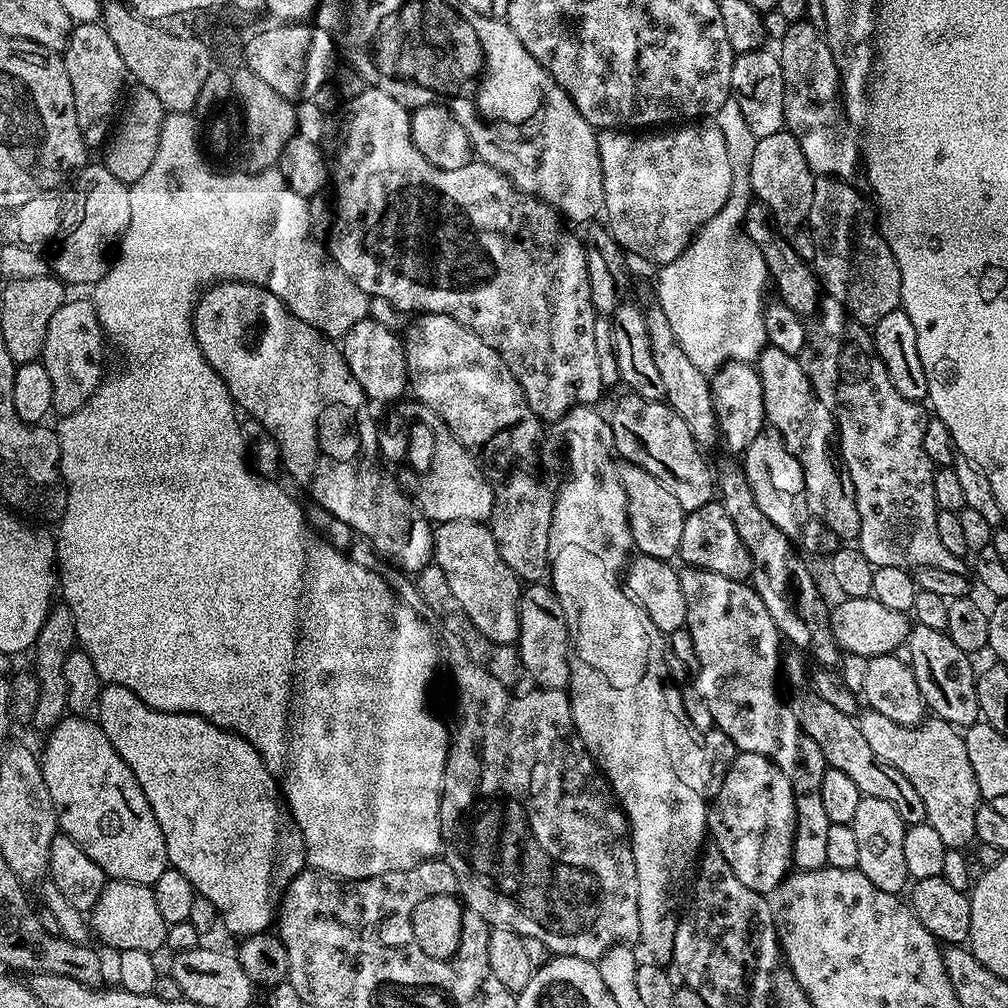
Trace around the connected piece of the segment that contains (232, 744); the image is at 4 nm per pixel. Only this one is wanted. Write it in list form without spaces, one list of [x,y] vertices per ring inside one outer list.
[[[104,684],[101,687],[94,716],[100,725],[100,729],[106,734],[106,738],[110,738],[114,750],[118,750],[118,754],[122,754],[122,762],[126,762],[126,766],[130,766],[134,778],[138,778],[138,786],[142,786],[142,794],[146,794],[146,802],[150,802],[150,806],[154,810],[154,818],[158,818],[158,826],[164,830],[169,865],[182,874],[186,874],[186,878],[190,878],[190,882],[196,888],[197,893],[203,899],[205,896],[216,907],[216,912],[220,915],[225,930],[233,932],[236,938],[269,931],[274,924],[274,905],[278,898],[283,896],[285,888],[288,887],[292,879],[299,872],[305,871],[306,857],[304,839],[293,825],[292,811],[288,809],[288,803],[284,800],[280,785],[276,783],[276,779],[272,777],[270,770],[264,765],[264,760],[258,754],[258,750],[254,750],[254,746],[250,746],[250,742],[246,742],[246,738],[242,738],[225,728],[214,726],[214,722],[210,722],[201,716],[195,716],[189,712],[159,712],[154,710],[150,706],[146,706],[146,702],[142,702],[142,698],[138,698],[133,692],[126,690],[126,686],[118,686],[117,684]]]

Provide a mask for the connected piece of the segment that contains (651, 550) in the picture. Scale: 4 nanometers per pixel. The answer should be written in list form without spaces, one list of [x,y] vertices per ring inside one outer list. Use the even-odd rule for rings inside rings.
[[[624,462],[619,465],[618,471],[622,490],[626,490],[628,521],[635,551],[641,556],[671,561],[680,551],[686,515],[682,506],[678,506],[678,498],[674,498],[674,494],[670,494],[670,490],[666,490],[666,486],[654,478],[654,474],[638,466]]]

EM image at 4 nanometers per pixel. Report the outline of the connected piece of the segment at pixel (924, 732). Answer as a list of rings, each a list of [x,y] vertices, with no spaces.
[[[871,710],[861,711],[858,723],[862,738],[866,738],[874,754],[910,778],[914,790],[918,790],[922,797],[922,806],[926,806],[926,823],[934,826],[945,846],[967,849],[967,844],[976,840],[974,814],[978,814],[982,801],[978,782],[974,778],[974,766],[970,766],[970,758],[966,754],[963,735],[953,725],[939,718],[928,718],[915,728],[907,728],[898,722],[890,722],[886,714]]]

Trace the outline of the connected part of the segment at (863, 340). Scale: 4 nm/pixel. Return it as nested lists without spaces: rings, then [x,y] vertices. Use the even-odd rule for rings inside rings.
[[[821,299],[815,320],[816,332],[814,328],[809,335],[802,353],[802,363],[810,378],[810,386],[818,394],[822,406],[830,410],[836,423],[840,456],[854,482],[854,498],[858,502],[860,552],[866,554],[873,568],[898,566],[915,570],[922,566],[938,566],[938,570],[964,572],[965,561],[950,554],[950,550],[942,546],[942,537],[938,534],[938,505],[935,496],[938,469],[922,446],[922,438],[930,419],[929,409],[921,401],[907,400],[898,394],[894,382],[890,382],[890,374],[886,374],[882,358],[875,354],[869,329],[856,323],[836,300]]]

